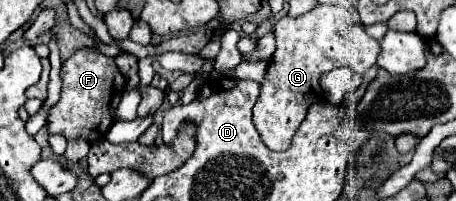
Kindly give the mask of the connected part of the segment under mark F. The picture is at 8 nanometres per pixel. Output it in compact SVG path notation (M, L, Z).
M92 47L76 49L76 53L62 63L60 77L62 77L60 101L48 109L48 119L46 119L50 135L58 133L64 135L68 141L72 139L86 139L90 143L100 141L104 137L104 131L108 131L110 125L114 123L116 115L114 109L124 93L126 77L120 73L112 57L106 57Z

